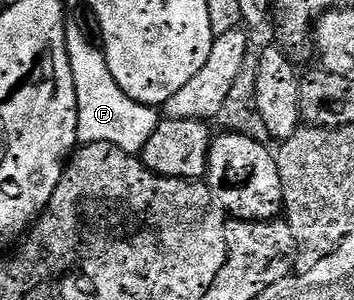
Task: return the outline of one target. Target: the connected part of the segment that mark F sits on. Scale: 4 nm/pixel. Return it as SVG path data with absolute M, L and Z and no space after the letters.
M72 22L66 26L66 49L76 86L79 141L82 144L108 142L125 152L141 153L148 138L152 138L156 130L160 119L159 109L128 98L128 94L120 90L116 78L112 78L108 70L105 51L97 44L90 44L88 38L84 38L84 34L80 34L80 30Z

